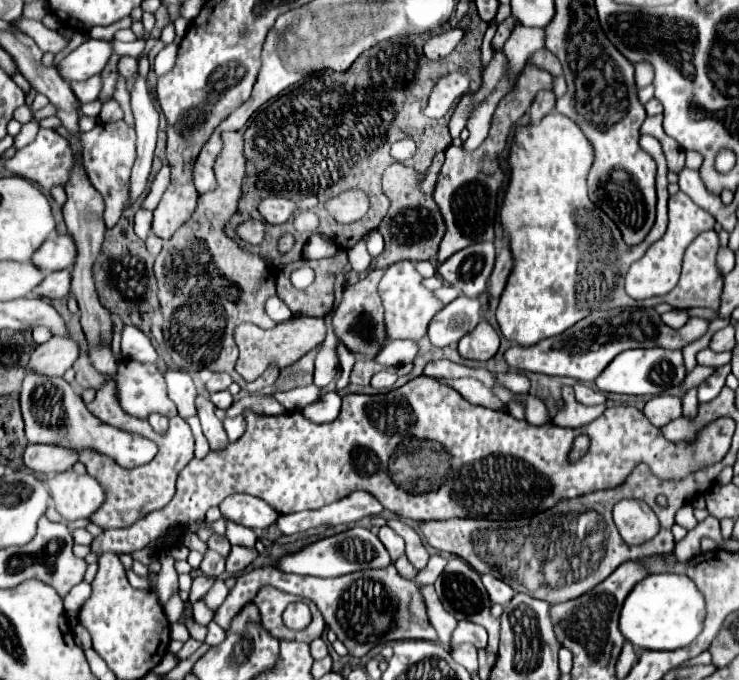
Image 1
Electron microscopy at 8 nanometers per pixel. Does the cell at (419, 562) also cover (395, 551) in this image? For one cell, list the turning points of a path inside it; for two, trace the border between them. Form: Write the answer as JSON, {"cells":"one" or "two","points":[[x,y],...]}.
{"cells":"two","points":[[387,524],[389,527],[392,527],[404,539],[404,544],[406,544],[405,553]]}

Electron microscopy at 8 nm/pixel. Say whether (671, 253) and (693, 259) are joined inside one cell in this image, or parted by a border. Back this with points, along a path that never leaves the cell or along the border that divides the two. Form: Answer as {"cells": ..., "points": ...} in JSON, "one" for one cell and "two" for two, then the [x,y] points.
{"cells":"two","points":[[637,301],[667,295],[677,286],[680,274],[682,273],[682,256],[691,242]]}

